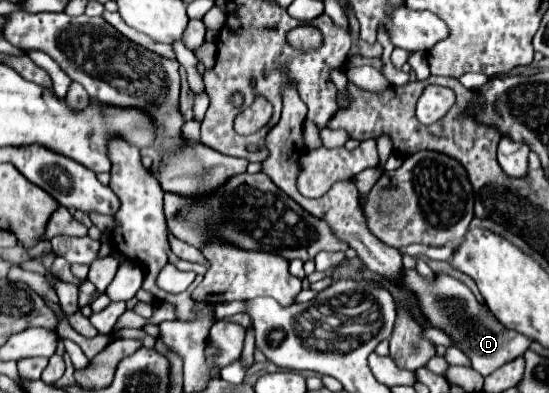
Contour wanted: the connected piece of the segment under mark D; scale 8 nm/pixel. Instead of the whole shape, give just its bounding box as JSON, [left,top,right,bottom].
[403,270,531,376]

